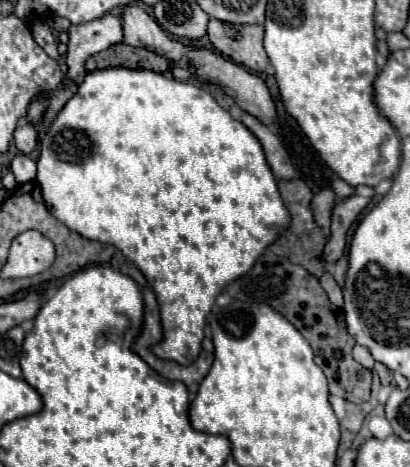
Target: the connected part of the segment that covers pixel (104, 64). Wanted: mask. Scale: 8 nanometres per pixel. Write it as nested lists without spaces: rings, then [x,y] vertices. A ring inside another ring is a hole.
[[[124,42],[90,56],[84,64],[84,68],[88,72],[110,68],[110,66],[124,66],[124,68],[134,68],[134,70],[146,68],[146,70],[154,70],[154,72],[166,72],[170,68],[170,64],[164,56],[158,56],[146,48],[128,46]]]

